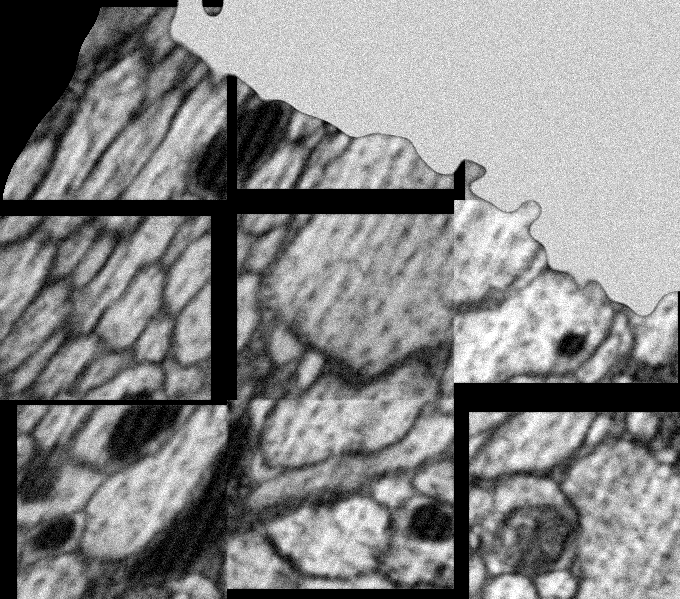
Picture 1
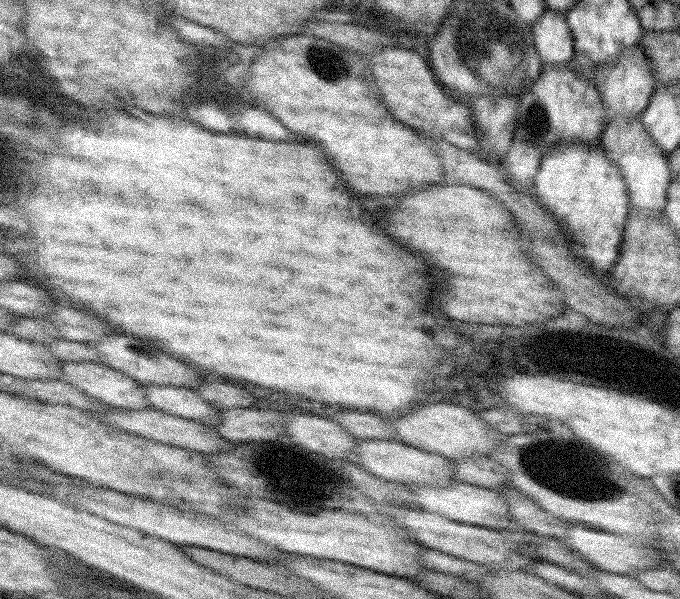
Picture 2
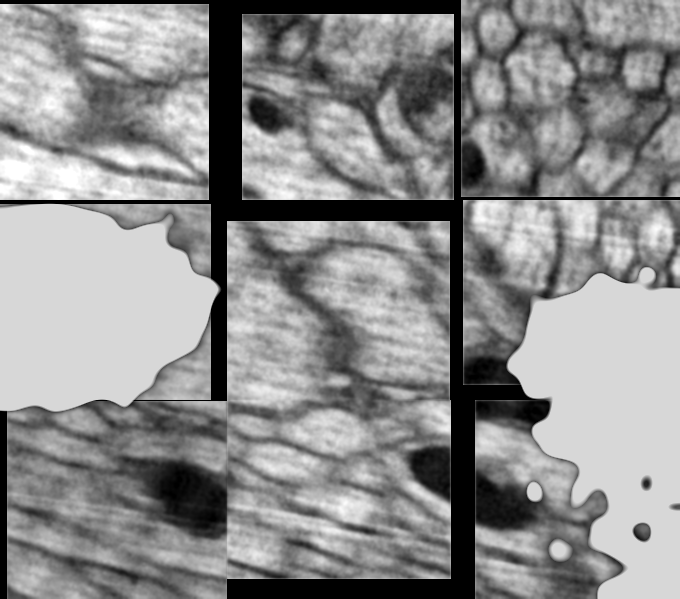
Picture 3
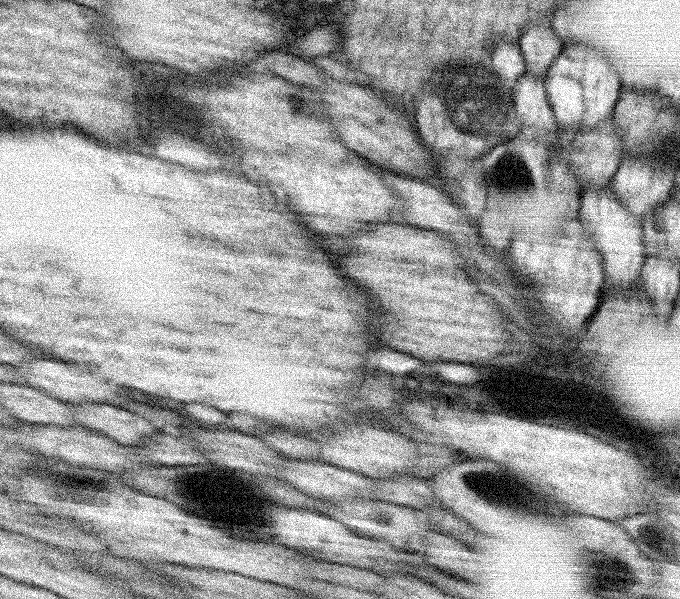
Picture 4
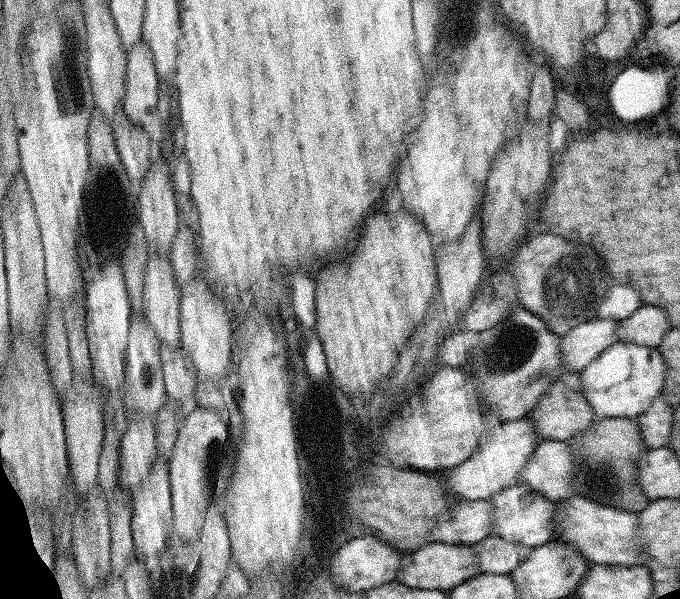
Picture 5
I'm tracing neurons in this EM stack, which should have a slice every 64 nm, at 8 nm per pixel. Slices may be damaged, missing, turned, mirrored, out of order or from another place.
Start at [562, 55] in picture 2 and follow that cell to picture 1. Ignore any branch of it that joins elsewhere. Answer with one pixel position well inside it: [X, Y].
[510, 592]

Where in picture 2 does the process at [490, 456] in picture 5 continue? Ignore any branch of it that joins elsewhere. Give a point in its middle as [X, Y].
[645, 163]

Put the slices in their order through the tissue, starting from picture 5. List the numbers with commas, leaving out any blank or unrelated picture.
5, 4, 1, 3, 2

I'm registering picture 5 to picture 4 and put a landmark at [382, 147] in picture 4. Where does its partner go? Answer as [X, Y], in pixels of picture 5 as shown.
[500, 213]

